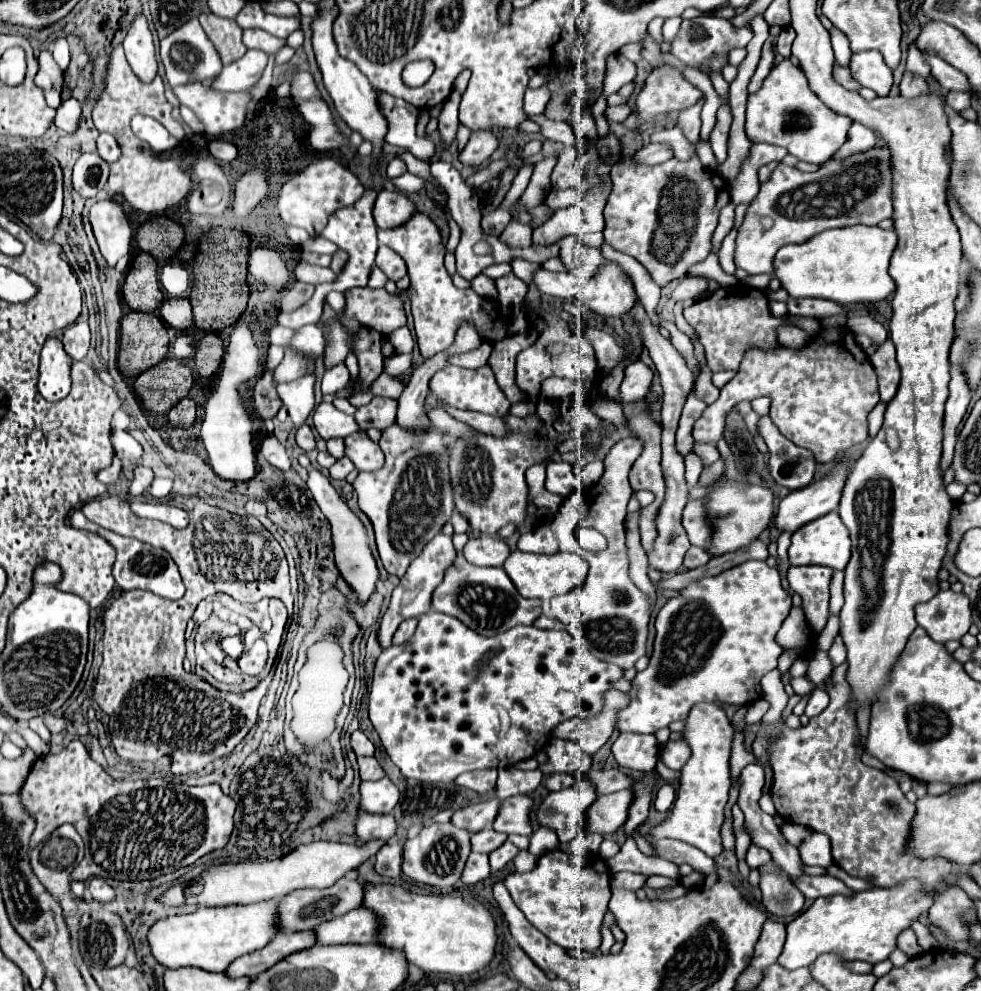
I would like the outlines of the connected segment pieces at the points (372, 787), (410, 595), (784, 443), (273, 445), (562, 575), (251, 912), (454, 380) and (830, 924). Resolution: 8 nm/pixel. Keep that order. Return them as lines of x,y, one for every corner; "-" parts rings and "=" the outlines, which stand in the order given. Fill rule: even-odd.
388,777
378,781
362,781
358,809
386,815
386,813
392,813
394,805
398,803
398,797
400,797
398,787
=
438,533
432,541
426,543
424,551
410,563
406,575
400,579
400,585
394,589
392,597
390,597
390,605
388,605
388,611
384,613
382,617
382,623
380,623
380,629
378,629
378,639
380,639
380,645
382,649
390,647
392,645
392,635
394,631
398,629
398,625
404,621
404,619
410,619
410,617
418,617
422,613
428,613
432,607
430,607
430,597
432,597
432,591
436,589
436,585
442,581
442,575
444,575
444,569
452,565
456,557
456,549
452,545
452,537
450,535
444,535
444,533
=
760,417
758,421
758,433
768,445
768,469
774,481
788,489
802,489
806,487
814,477
816,461
810,451
796,447
792,441
788,441
770,421
770,417
=
268,434
260,443
260,453
264,455
264,459
282,469
282,471
288,471
290,469
290,459
288,459
288,453
286,449
278,443
278,439
273,434
=
514,551
510,559
504,563
504,569
512,583
516,585
522,597
536,597
536,599
552,599
556,595
570,593
572,589
580,587
588,573
588,563
584,557
576,553
554,553
554,555
534,555
=
260,901
254,905
230,907
200,907
188,915
174,915
156,921
148,931
148,945
156,961
166,969
200,967
204,971
220,973
244,953
262,949
270,941
270,937
276,935
274,923
276,901
-
262,925
266,925
266,935
262,935
=
450,365
444,371
438,371
430,379
430,395
426,397
426,409
438,407
440,399
452,407
458,407
458,409
472,409
472,411
480,411
480,413
488,413
488,415
496,415
496,417
506,415
508,407
510,407
506,395
496,385
494,373
488,365
484,365
480,369
462,369
462,367
=
914,879
900,883
894,889
876,887
872,891
862,891
856,893
856,897
820,897
812,903
810,909
786,925
788,937
778,965
788,971
810,967
824,953
840,955
844,961
884,961
896,949
896,935
902,929
908,929
910,921
918,919
922,911
928,911
930,905
930,895
926,895
922,885

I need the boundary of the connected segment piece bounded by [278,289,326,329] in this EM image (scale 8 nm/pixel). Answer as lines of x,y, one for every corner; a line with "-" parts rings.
316,289
314,297
304,303
302,307
298,307
296,311
292,313
280,313
278,315
278,323
284,325
284,327
290,327
290,329
298,329
302,325
308,325
308,323
316,323
320,317
322,317
322,305
324,305
324,289

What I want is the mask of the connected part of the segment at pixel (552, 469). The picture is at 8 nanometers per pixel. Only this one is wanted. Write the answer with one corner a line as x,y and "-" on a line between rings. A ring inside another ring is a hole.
550,461
548,467
546,467
546,489
550,493
556,493
556,495
570,495
572,491
576,491
580,485
580,479
578,475
574,473
574,467
566,461

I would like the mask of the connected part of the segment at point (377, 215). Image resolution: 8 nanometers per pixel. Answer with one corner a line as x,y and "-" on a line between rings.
380,191
374,205
374,221
378,229
394,229
410,219
414,203
400,191

